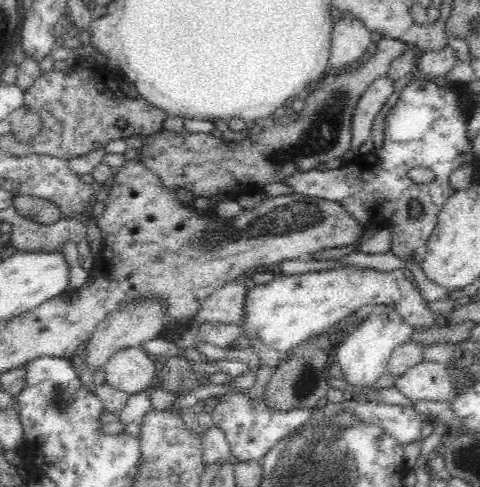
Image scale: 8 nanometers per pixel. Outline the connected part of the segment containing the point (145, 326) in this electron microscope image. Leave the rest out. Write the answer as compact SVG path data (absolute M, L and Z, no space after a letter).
M136 302L128 304L122 310L110 314L106 320L98 324L98 328L92 337L86 342L86 357L84 366L90 373L95 374L104 367L104 364L121 349L137 347L143 343L156 339L162 335L163 321L166 317L167 310L161 302Z

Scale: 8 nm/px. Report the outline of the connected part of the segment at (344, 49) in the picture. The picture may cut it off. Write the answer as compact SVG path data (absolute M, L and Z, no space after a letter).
M344 13L343 19L333 24L327 73L351 69L366 50L370 49L372 38L362 21Z

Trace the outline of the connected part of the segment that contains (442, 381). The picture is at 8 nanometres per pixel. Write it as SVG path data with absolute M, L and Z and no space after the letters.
M424 361L399 376L395 388L412 401L448 401L451 399L452 377L444 365Z

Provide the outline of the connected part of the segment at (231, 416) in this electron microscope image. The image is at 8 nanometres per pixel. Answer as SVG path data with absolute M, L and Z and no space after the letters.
M242 394L224 395L220 402L215 405L212 412L213 424L221 428L226 433L226 439L233 454L238 461L256 460L261 458L284 437L288 437L296 430L300 429L310 418L312 410L286 410L284 412L271 410L264 399L259 400L259 404L252 403L248 396Z

